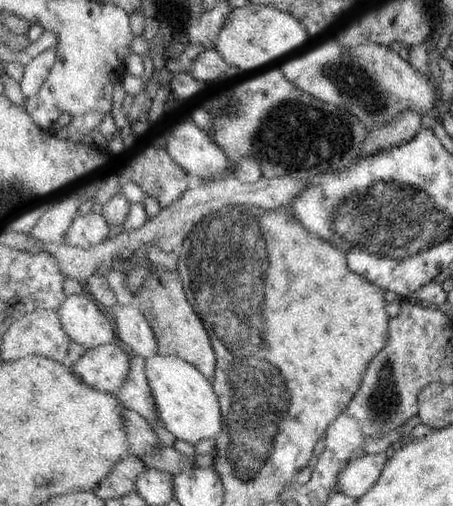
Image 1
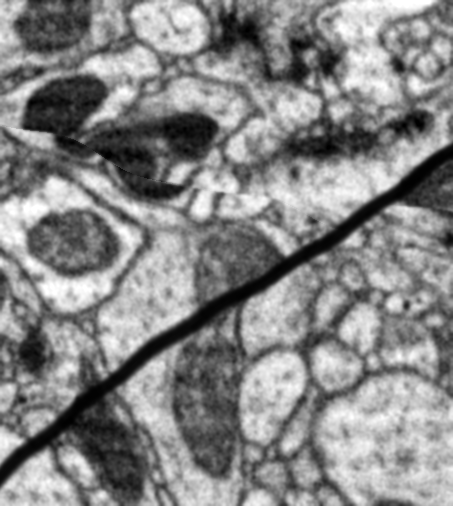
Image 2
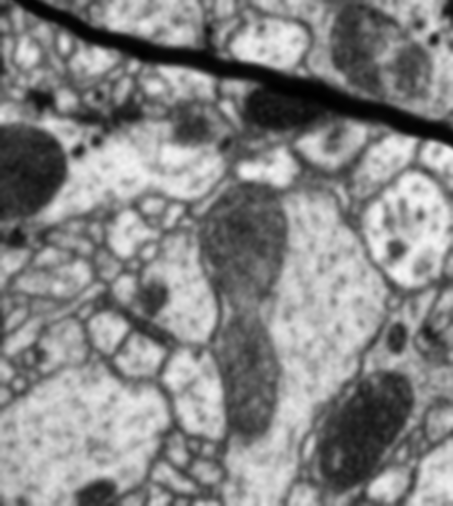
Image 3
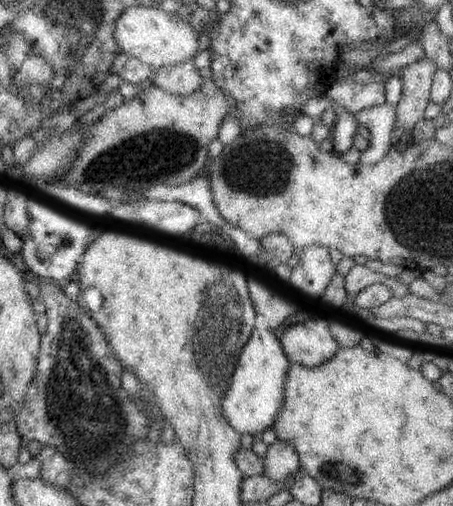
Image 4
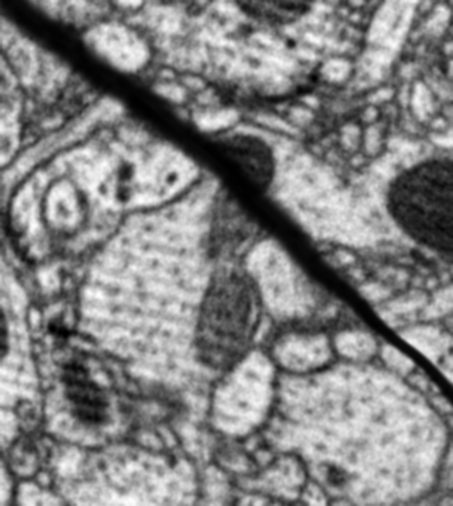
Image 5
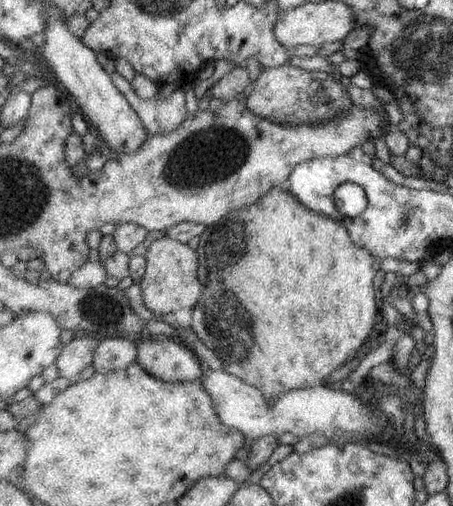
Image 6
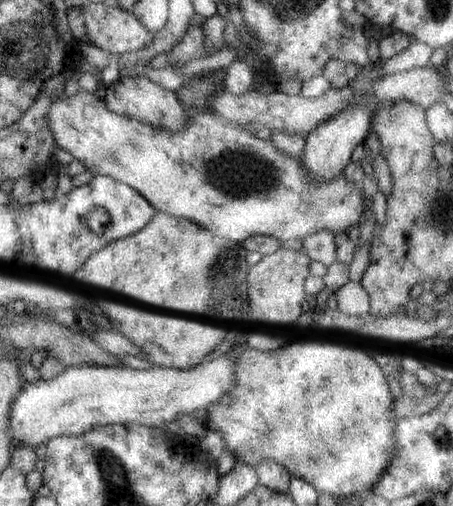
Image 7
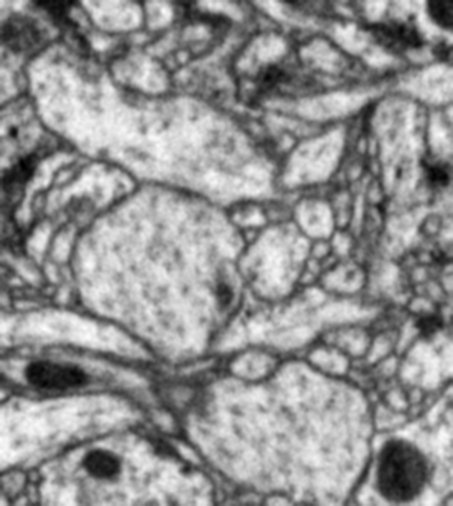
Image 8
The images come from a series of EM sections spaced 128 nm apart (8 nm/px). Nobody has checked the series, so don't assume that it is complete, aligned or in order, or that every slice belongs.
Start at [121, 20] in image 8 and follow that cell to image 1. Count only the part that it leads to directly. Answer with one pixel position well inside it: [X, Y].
[263, 37]

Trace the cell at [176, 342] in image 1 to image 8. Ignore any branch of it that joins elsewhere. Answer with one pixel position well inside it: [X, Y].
[273, 262]

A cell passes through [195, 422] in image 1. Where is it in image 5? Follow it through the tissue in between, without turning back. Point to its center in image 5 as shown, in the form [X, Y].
[242, 400]

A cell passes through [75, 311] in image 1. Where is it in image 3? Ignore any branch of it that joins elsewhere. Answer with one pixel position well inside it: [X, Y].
[107, 329]

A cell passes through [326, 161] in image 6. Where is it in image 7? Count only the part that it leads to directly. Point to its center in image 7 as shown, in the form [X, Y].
[27, 244]

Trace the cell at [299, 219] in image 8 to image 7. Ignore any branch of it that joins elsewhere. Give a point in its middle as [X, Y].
[319, 247]

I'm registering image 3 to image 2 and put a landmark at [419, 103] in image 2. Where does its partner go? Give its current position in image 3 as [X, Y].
[36, 81]

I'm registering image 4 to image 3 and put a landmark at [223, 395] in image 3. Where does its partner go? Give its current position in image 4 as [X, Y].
[244, 385]

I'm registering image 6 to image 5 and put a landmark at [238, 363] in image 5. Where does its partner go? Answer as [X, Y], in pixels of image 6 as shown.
[224, 379]

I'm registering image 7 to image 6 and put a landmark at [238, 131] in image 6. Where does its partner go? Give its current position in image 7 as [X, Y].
[215, 154]

